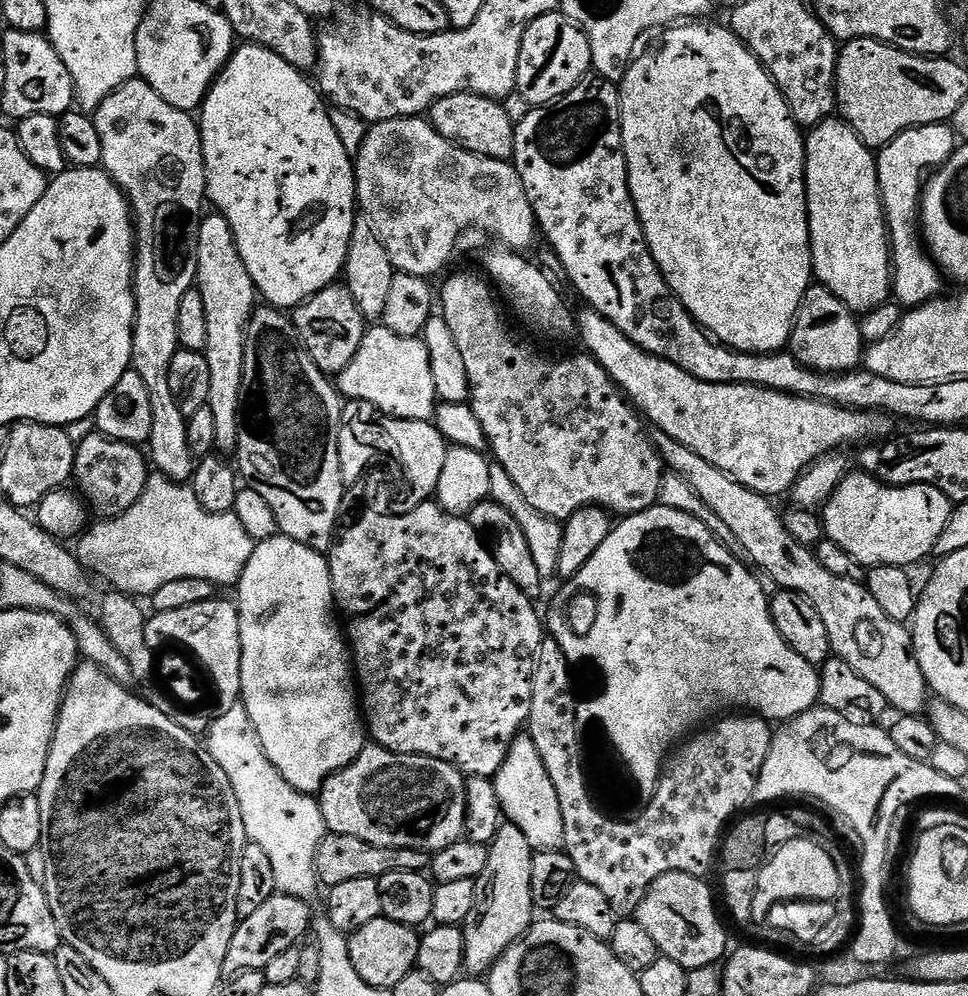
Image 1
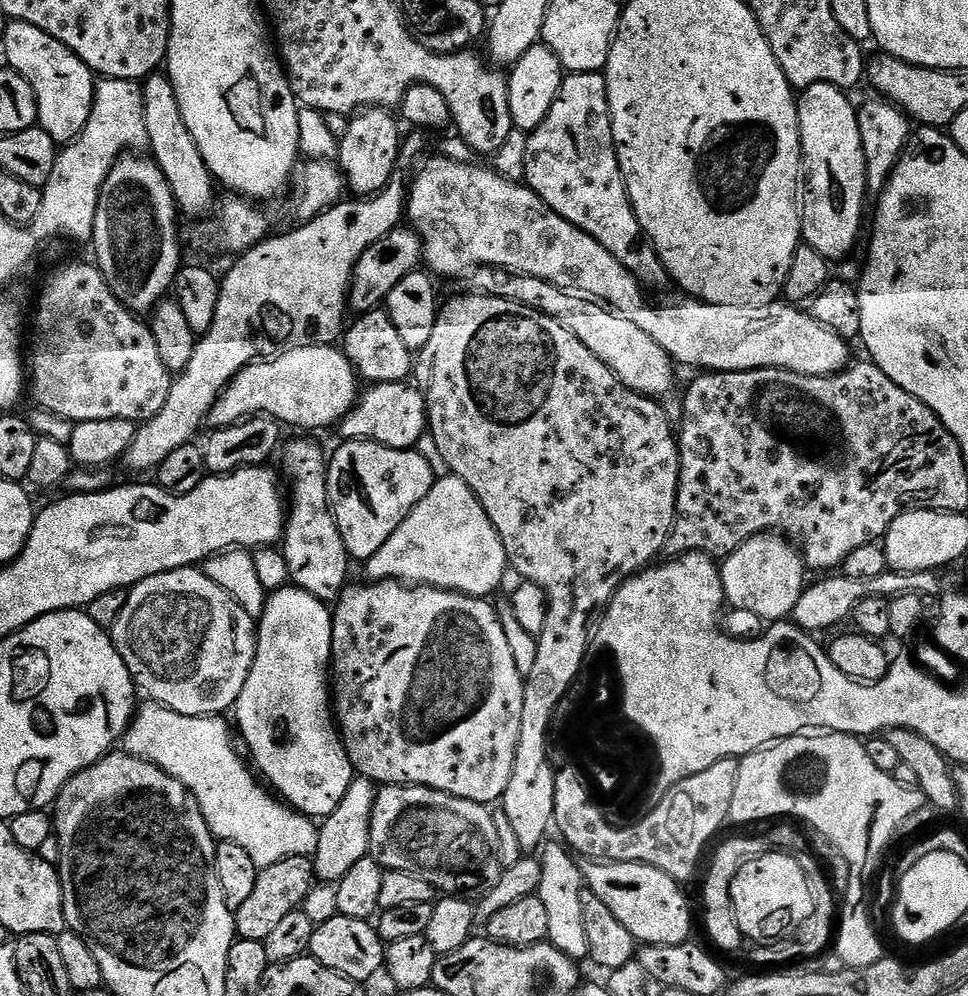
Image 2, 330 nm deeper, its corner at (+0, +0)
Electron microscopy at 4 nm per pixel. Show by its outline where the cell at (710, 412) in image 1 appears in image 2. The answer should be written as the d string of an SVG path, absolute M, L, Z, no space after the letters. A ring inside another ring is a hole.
M479 267L467 280L473 293L518 302L554 318L558 326L570 330L570 334L574 334L574 338L578 338L578 342L582 342L582 346L586 346L586 350L590 350L590 354L594 354L598 362L605 364L625 386L638 395L664 398L675 386L678 368L672 357L666 354L666 350L662 350L662 346L658 346L658 342L654 342L654 338L650 338L650 334L646 334L646 330L638 330L634 322L622 318L619 312L613 312L594 300L563 292L561 288L548 284L542 278L517 276L515 272L507 272L505 268Z

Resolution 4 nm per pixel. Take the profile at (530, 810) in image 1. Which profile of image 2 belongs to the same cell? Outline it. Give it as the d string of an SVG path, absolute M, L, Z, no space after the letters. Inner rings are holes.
M545 843L538 856L542 866L542 882L538 894L542 898L542 903L546 905L550 925L547 943L562 950L562 954L566 954L571 960L580 962L588 954L586 929L582 923L582 890L586 886L584 873L577 857L563 843L555 843Z

